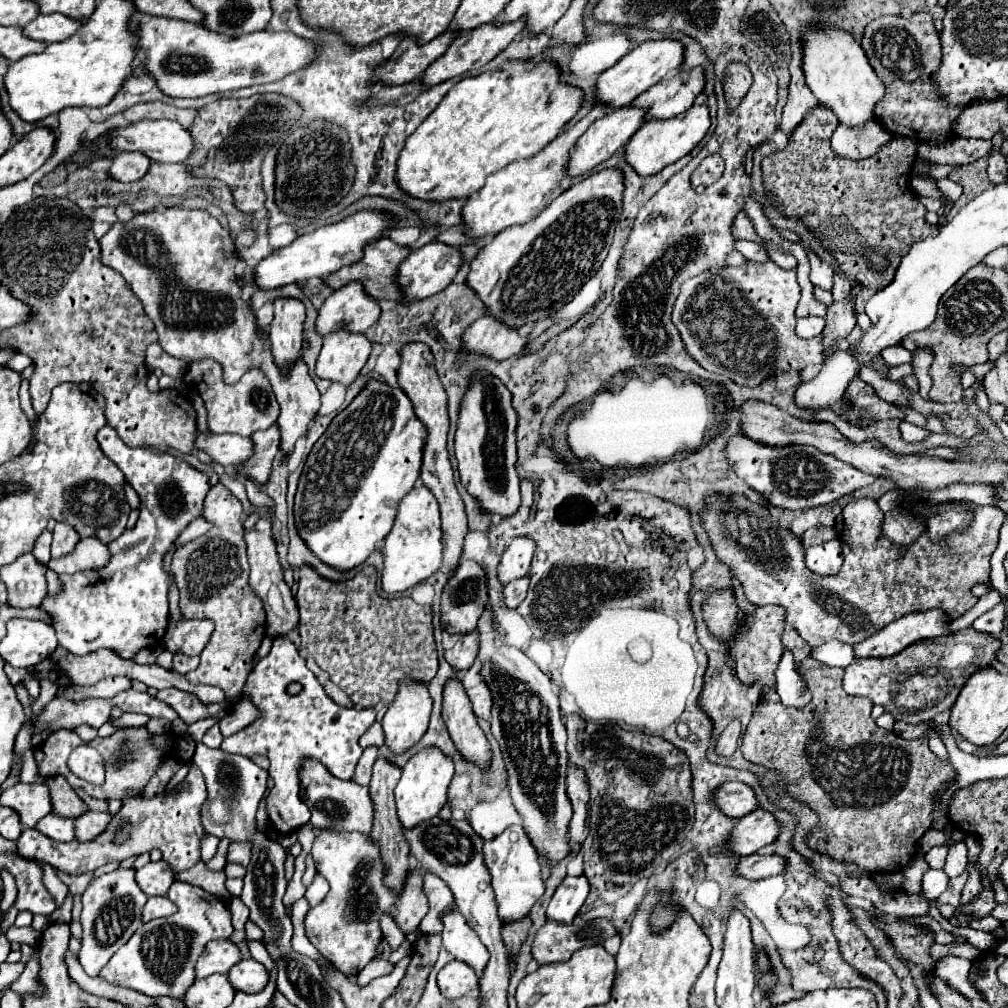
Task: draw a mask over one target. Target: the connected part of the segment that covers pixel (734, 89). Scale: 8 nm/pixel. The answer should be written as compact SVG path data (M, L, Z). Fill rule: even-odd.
M730 63L724 73L726 111L736 109L752 85L752 73L744 63Z

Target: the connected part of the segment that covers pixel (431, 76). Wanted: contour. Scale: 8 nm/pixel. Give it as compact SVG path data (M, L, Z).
M522 21L508 23L508 25L502 25L502 27L496 27L494 23L488 23L488 25L482 25L482 27L474 29L474 31L468 31L468 33L464 33L464 35L456 37L456 39L452 41L452 45L446 49L446 53L444 53L440 59L436 59L436 61L424 71L424 75L422 75L420 81L424 81L426 87L434 87L434 85L444 83L444 81L448 81L448 79L452 79L452 77L456 77L456 75L468 73L468 71L472 71L472 69L482 69L482 67L484 67L488 61L492 61L500 51L504 51L504 49L512 43L512 39L514 39L522 29L524 29L524 23L522 23Z

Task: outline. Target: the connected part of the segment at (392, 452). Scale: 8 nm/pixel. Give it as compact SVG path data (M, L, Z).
M370 381L368 387L332 419L330 427L314 443L304 463L294 503L298 535L322 563L346 573L364 563L376 545L384 541L394 525L400 499L414 487L416 479L420 477L424 437L424 425L420 419L416 419L412 403L404 391L380 381Z

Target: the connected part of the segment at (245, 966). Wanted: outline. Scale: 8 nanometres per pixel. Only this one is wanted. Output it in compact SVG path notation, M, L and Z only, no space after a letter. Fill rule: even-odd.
M246 957L242 961L238 961L230 971L228 971L228 981L232 981L232 987L236 991L244 991L244 993L258 993L266 987L268 983L268 973L264 969L264 965L260 965L258 961Z

